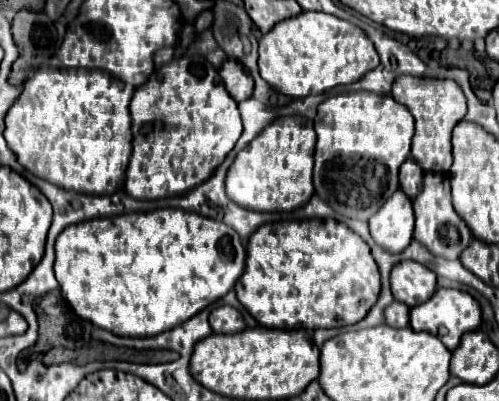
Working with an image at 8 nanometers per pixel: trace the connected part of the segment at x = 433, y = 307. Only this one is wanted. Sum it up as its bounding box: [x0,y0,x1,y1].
[409,288,481,350]

